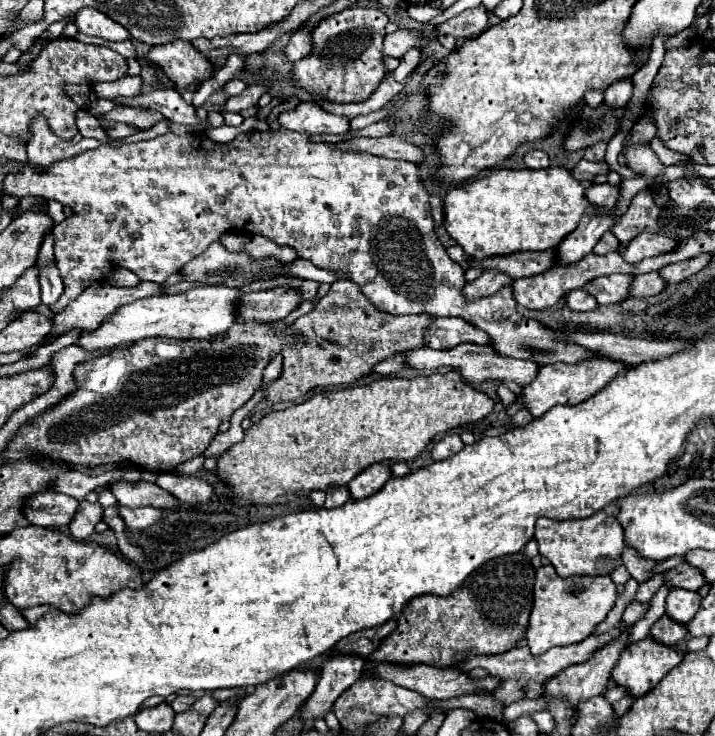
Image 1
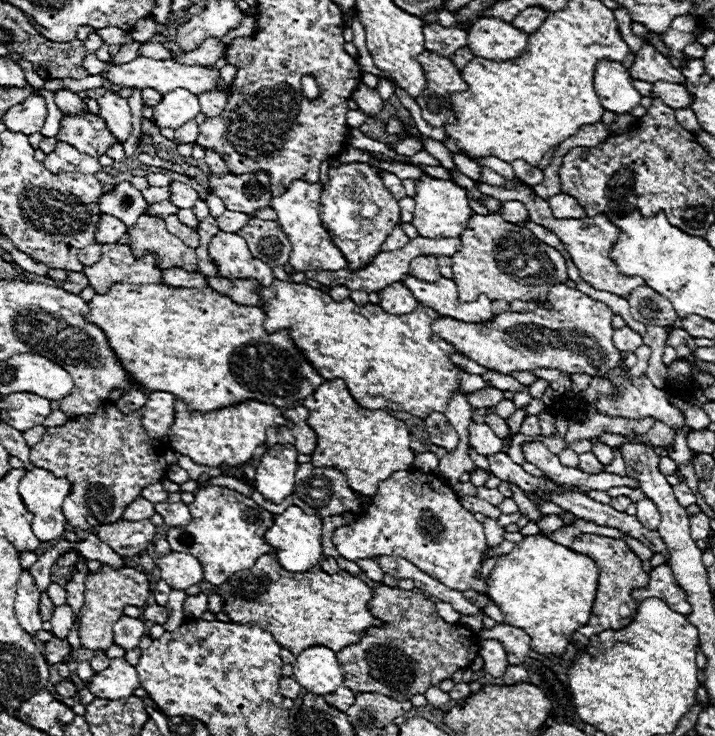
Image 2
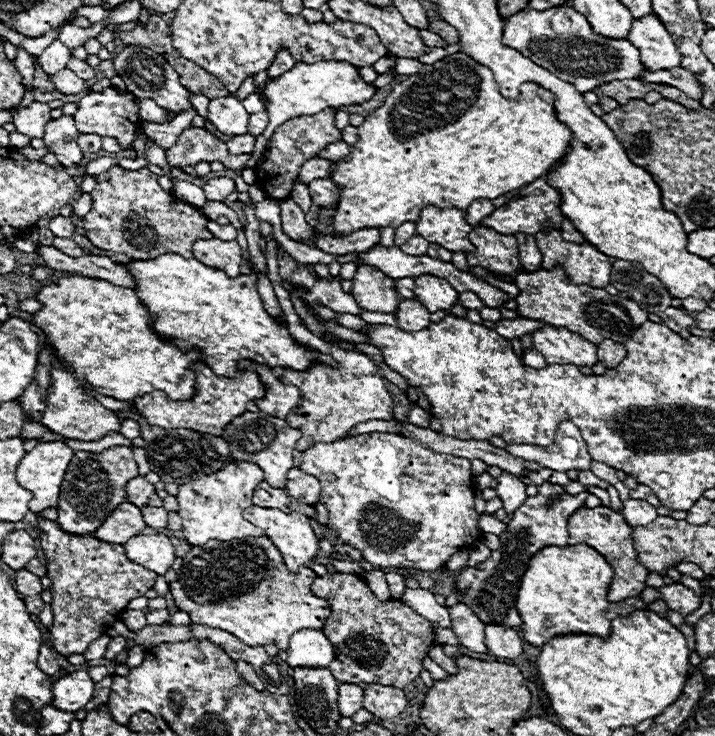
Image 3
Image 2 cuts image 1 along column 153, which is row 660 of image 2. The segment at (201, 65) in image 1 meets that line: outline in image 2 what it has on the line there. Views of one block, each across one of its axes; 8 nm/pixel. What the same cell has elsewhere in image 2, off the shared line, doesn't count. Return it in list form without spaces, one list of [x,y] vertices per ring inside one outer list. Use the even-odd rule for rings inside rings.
[[[52,638],[44,648],[46,648],[48,664],[58,664],[60,660],[66,658],[66,652],[70,652],[68,642],[66,640],[58,640],[58,638]]]

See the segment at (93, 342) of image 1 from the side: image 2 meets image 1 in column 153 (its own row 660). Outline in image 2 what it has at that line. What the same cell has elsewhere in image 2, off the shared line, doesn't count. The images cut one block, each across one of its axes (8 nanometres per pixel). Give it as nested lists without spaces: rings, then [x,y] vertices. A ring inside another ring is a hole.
[[[310,646],[296,656],[294,676],[302,688],[312,694],[330,694],[344,684],[344,674],[336,654],[326,646]]]

